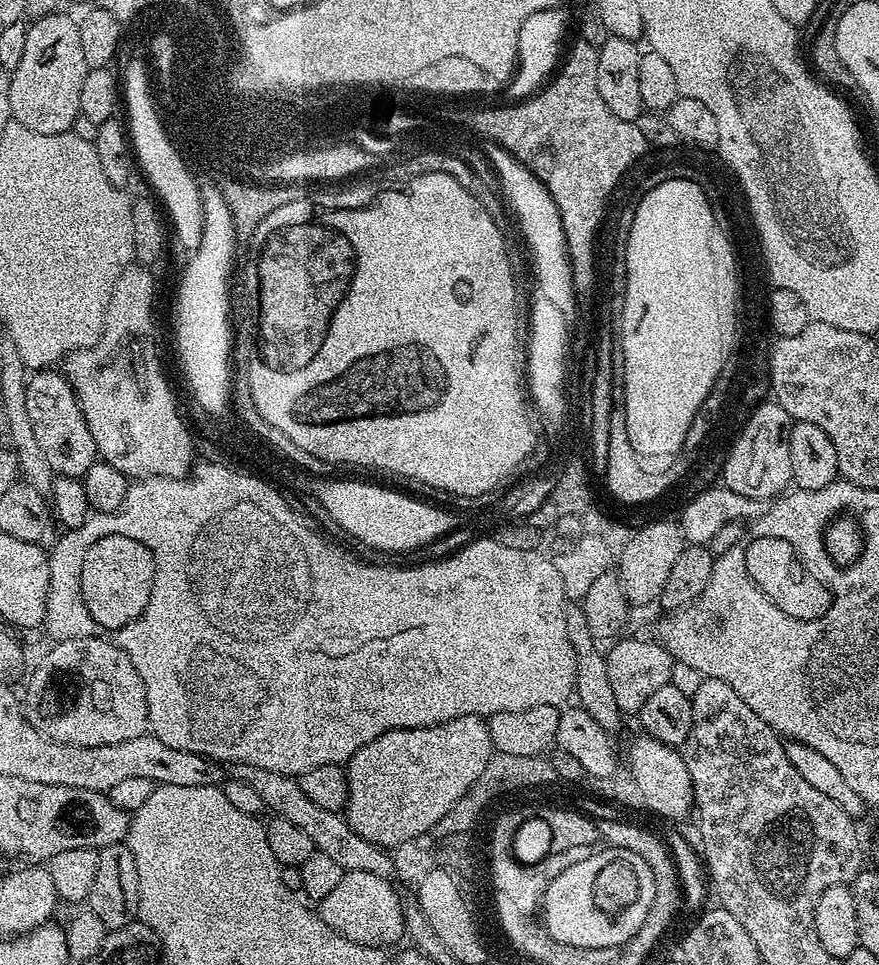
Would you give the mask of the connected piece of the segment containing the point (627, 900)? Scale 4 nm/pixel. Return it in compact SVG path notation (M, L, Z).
M608 846L586 862L563 870L549 882L542 903L542 924L558 943L618 948L626 945L642 926L653 898L650 866L630 849Z

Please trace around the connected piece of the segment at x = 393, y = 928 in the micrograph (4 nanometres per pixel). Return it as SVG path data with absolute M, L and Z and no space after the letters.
M345 871L342 882L326 898L318 902L318 915L326 926L330 926L340 936L362 946L383 949L384 944L392 944L405 935L404 903L396 893L396 888L387 876Z

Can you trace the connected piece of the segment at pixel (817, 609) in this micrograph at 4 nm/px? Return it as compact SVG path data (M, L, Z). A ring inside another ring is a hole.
M752 536L749 541L744 544L746 570L778 611L795 620L817 620L827 614L832 589L801 560L794 545L777 536Z

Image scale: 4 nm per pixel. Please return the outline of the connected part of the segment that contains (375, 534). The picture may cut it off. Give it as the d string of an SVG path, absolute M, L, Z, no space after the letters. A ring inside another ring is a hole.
M323 479L314 489L314 495L340 530L346 530L372 548L388 552L423 549L457 527L458 521L451 516L451 511L420 498L409 498L403 491L391 492L388 488L354 480L328 479Z

